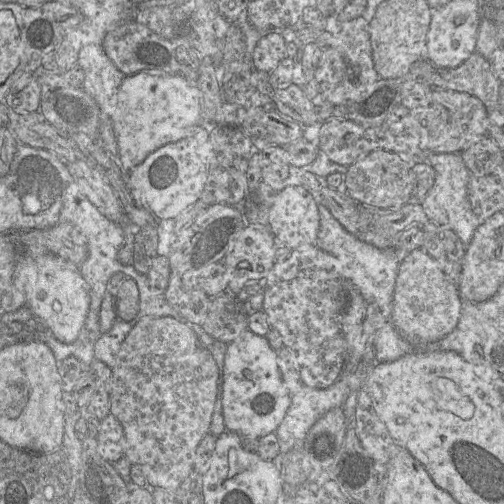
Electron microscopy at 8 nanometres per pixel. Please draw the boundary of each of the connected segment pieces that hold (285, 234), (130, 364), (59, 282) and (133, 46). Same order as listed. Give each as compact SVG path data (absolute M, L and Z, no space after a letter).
M301 185L279 191L270 208L268 227L276 240L291 249L316 244L320 215L311 192Z
M171 316L144 317L133 327L133 329L130 331L130 333L128 334L126 339L123 341L123 343L120 347L120 350L118 352L118 355L117 355L116 364L112 368L112 377L111 377L111 382L110 382L110 394L109 394L109 397L110 397L110 413L113 414L118 419L118 421L121 423L121 425L124 429L125 456L126 456L126 458L128 458L128 460L130 461L131 464L138 465L141 467L141 469L142 469L142 471L143 471L143 473L147 479L147 483L148 483L147 487L149 487L149 488L163 488L169 492L173 493L175 496L175 499L176 499L176 490L179 488L180 484L189 475L191 475L191 473L193 472L195 453L196 453L196 449L197 449L200 441L208 432L210 432L209 429L210 429L210 424L211 424L211 420L212 420L214 405L215 405L215 401L216 401L216 394L217 394L217 381L218 381L218 367L217 367L217 364L216 364L211 352L201 343L201 341L199 340L198 336L193 331L193 329L190 328L186 324L186 322L181 320L181 319L175 319Z
M24 252L17 259L14 284L24 294L25 306L47 325L57 340L70 344L79 338L90 308L90 292L80 268L50 253Z
M126 22L109 31L104 38L103 48L123 74L130 75L142 70L161 70L179 74L180 62L175 56L173 42L159 36L142 23Z

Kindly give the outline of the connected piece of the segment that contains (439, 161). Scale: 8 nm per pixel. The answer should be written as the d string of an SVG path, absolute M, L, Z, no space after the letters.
M433 153L426 156L424 163L430 164L435 170L435 181L426 197L420 202L429 222L454 231L467 246L480 224L468 199L468 182L471 176L460 153Z

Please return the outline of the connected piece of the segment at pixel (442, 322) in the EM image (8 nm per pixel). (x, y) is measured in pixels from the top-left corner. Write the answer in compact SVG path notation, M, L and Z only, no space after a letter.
M423 248L410 251L400 262L394 288L392 322L411 345L435 342L452 332L460 318L462 301L457 284L444 274Z

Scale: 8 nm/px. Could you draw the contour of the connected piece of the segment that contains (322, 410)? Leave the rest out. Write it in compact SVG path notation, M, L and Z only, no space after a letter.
M341 376L331 386L315 389L302 385L291 395L290 406L275 430L281 453L303 446L313 424L329 410L342 407L351 389Z

